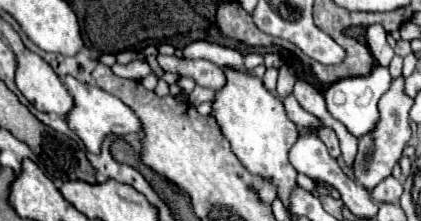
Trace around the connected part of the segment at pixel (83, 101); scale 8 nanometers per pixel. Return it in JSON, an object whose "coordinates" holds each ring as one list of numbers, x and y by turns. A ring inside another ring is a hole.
{"coordinates":[[64,76,62,82,66,84,66,90,70,92,70,96,74,98,74,108,70,110,70,116,66,116,66,124,84,142,88,152,96,154,100,150,104,136,110,136,110,134,122,136,122,134,132,134,132,132,142,130,136,114,124,102,120,102,116,96,104,92,102,88,98,88,94,84,80,82,74,76]]}

